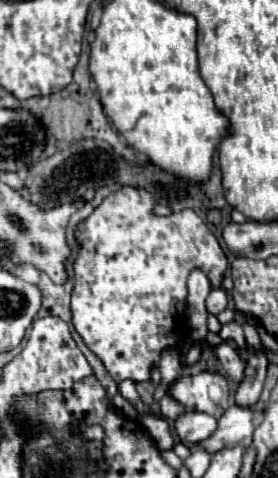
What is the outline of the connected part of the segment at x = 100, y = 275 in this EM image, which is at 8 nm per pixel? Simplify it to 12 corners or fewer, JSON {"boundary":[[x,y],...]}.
{"boundary":[[109,194],[77,224],[75,330],[117,384],[181,348],[189,274],[229,262],[193,210]]}

